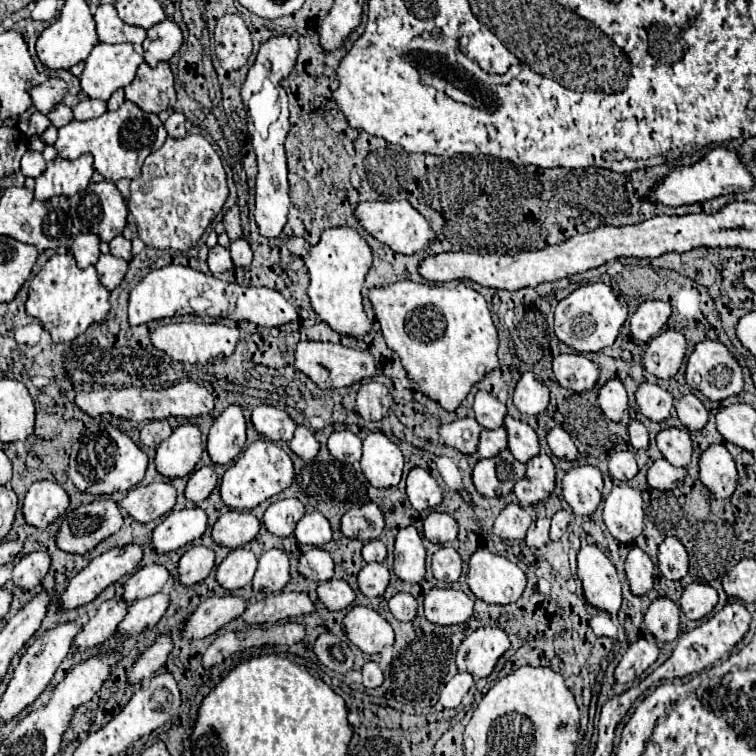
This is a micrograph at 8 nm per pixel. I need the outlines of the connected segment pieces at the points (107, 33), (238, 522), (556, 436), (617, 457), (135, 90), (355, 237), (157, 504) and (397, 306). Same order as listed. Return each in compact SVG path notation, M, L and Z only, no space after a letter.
M112 3L98 5L94 19L102 43L142 43L146 39L146 29L124 23Z
M232 509L224 513L212 527L212 539L218 545L236 549L250 543L260 531L260 521L250 511Z
M556 425L554 429L548 431L546 441L548 441L548 447L552 449L552 453L554 453L558 459L574 461L574 459L578 457L578 449L576 449L576 445L572 443L570 435L568 435L560 425Z
M618 451L610 457L610 475L618 481L630 481L638 473L636 457L632 451Z
M166 61L150 67L142 63L134 81L124 89L126 99L136 103L142 111L160 113L172 111L176 103L176 89L174 89L174 73Z
M330 227L322 233L320 241L310 249L306 267L310 273L308 297L316 315L326 321L334 331L352 337L364 337L372 321L362 307L362 283L372 265L372 249L366 239L352 227Z
M150 483L146 487L136 487L128 491L122 499L122 509L128 511L136 521L150 523L172 511L176 503L176 489L170 483Z
M402 279L388 287L372 289L368 297L372 301L376 321L382 327L386 345L400 357L404 369L408 371L408 377L420 385L422 393L438 401L446 411L456 411L458 405L470 393L470 389L484 375L488 375L498 367L498 357L496 357L498 335L492 323L488 303L478 291L474 291L466 283L444 287L444 285L426 285L426 283L414 283L412 279Z

